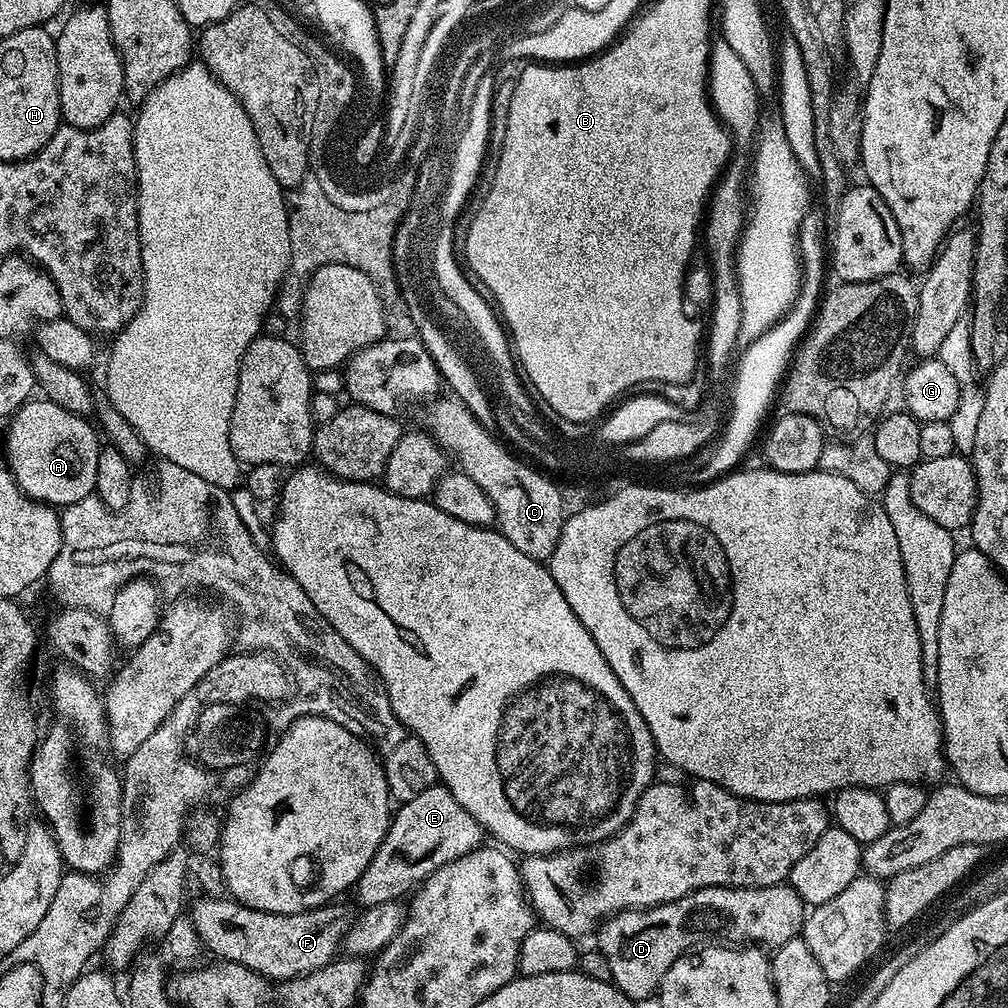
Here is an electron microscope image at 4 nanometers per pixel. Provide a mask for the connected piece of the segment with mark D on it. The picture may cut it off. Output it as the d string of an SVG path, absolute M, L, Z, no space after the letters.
M787 883L765 888L703 888L674 902L653 908L628 908L607 917L594 939L608 960L612 983L633 1002L640 1002L651 996L653 999L660 991L662 978L666 978L666 970L674 966L679 956L703 945L707 936L712 942L775 950L782 942L801 935L805 919L806 905Z

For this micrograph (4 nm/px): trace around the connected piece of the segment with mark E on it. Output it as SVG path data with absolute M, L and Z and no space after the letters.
M433 782L429 788L424 788L421 792L420 789L413 791L410 800L401 803L395 809L383 842L378 846L374 858L370 858L370 866L366 866L364 873L355 882L354 893L356 892L356 900L360 903L359 907L366 909L378 906L382 902L407 897L409 893L419 888L430 874L434 874L434 870L481 847L483 840L480 839L485 839L485 836L486 833L480 823L470 818L470 814L466 814L462 806L458 806L458 798L454 798L454 794L450 794L450 790L443 784Z

